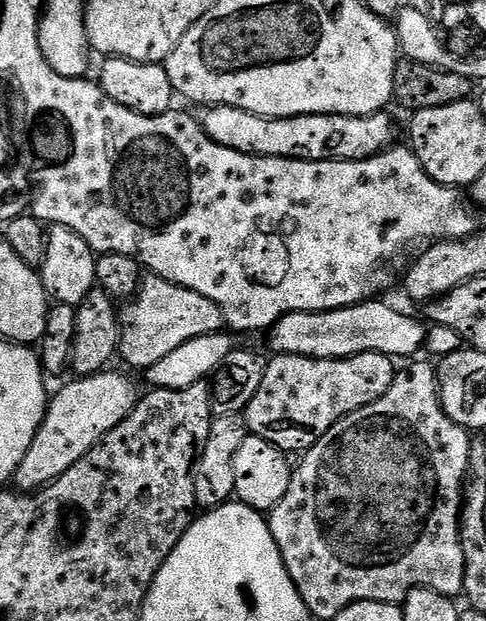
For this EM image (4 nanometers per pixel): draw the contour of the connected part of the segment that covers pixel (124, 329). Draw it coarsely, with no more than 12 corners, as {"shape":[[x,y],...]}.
{"shape":[[146,276],[118,315],[121,361],[145,372],[221,331],[200,292]]}

